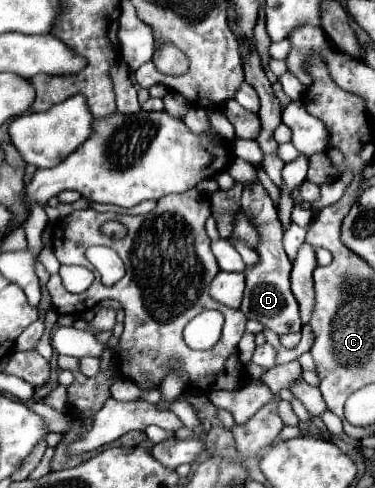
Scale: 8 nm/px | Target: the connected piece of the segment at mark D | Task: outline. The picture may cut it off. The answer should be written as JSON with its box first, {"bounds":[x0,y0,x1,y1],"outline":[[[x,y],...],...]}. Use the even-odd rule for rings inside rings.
{"bounds":[240,182,302,334],"outline":[[[254,182],[252,186],[246,186],[242,192],[242,210],[254,220],[254,224],[260,230],[260,244],[258,244],[258,254],[260,254],[260,264],[246,268],[246,290],[244,290],[244,300],[240,310],[244,312],[246,318],[258,320],[266,330],[272,330],[274,334],[290,334],[290,332],[300,332],[302,322],[300,322],[300,312],[298,312],[298,302],[294,300],[294,294],[290,290],[290,270],[292,264],[282,248],[282,224],[278,220],[278,210],[274,208],[268,192],[260,182]]]}

